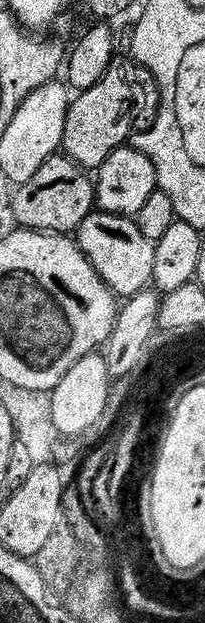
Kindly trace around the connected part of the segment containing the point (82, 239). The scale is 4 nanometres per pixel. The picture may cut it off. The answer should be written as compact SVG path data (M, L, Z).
M94 211L77 229L75 241L99 273L100 279L118 298L133 298L150 286L154 275L156 244L141 234L136 220Z

